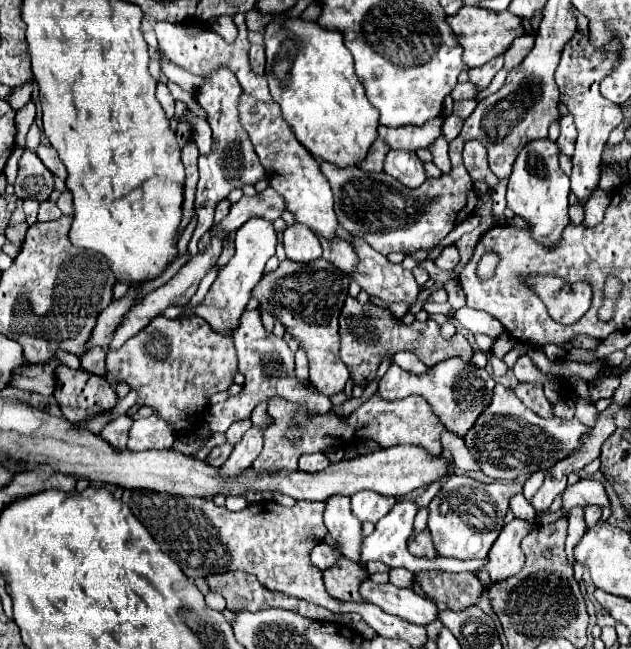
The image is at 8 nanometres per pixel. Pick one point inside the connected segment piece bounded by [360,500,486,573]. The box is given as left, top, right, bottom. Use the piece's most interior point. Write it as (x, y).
(388, 541)

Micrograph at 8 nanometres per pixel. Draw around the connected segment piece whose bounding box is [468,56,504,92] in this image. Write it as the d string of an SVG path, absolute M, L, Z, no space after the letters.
M500 56L500 58L494 58L492 62L488 62L488 64L480 66L480 68L472 68L472 70L468 70L470 82L476 86L476 90L482 92L482 90L492 82L492 78L496 76L496 72L502 68L502 62L504 62L504 58Z

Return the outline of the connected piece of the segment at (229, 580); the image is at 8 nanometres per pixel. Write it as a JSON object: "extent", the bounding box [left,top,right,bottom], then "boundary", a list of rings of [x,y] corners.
{"extent":[206,572,338,620],"boundary":[[[244,572],[236,574],[214,574],[206,578],[208,586],[212,592],[218,592],[226,600],[226,608],[236,612],[236,610],[250,610],[258,612],[268,606],[280,606],[294,610],[302,616],[308,616],[312,620],[338,620],[338,614],[332,614],[330,610],[324,610],[322,606],[308,604],[304,600],[290,598],[286,594],[276,594],[272,590],[266,590],[256,578]]]}

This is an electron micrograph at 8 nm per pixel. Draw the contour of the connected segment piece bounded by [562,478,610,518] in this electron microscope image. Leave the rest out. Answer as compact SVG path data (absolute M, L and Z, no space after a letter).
M582 478L580 482L576 482L574 486L568 486L564 490L564 504L562 504L564 514L562 516L566 518L568 510L574 506L590 506L590 504L610 508L610 500L608 500L604 486L598 480Z

